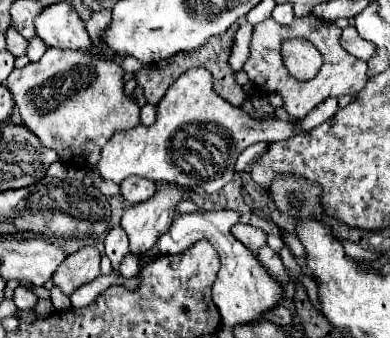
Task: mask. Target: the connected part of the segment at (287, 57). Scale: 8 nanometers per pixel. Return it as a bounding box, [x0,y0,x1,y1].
[282,38,322,80]

